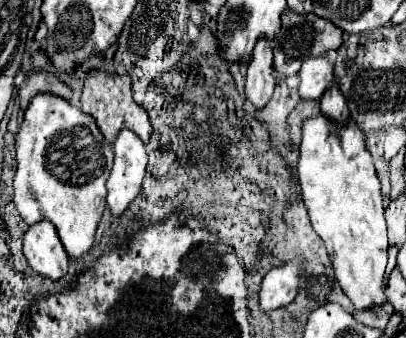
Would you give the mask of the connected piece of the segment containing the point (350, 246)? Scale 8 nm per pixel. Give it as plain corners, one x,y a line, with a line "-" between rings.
330,86
320,98
322,114
310,118
302,126
298,182
302,200
308,210
314,232
324,240
332,260
334,276
356,310
370,310
386,304
386,250
388,234
384,222
384,206
380,180
374,160
364,146
364,134
350,120
346,100
338,86

